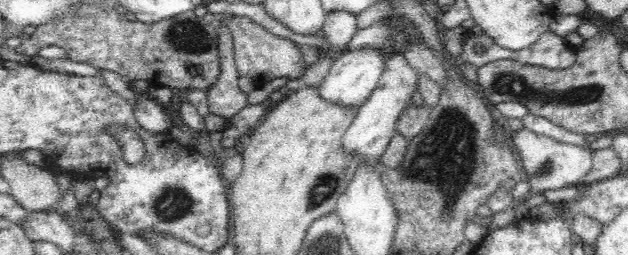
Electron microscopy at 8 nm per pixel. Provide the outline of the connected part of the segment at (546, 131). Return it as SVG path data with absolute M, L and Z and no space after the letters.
M526 114L524 118L521 118L524 128L531 130L534 134L539 134L540 136L547 136L548 138L553 138L558 142L563 142L564 144L572 144L580 147L588 147L589 142L594 136L592 134L580 134L579 132L570 132L553 122L545 120L541 116L536 116L535 114Z

